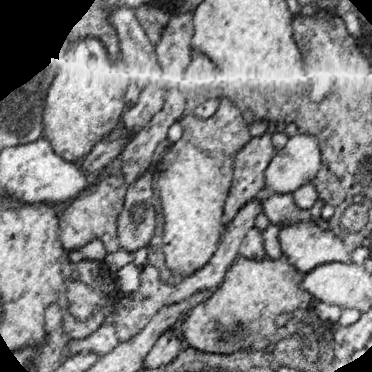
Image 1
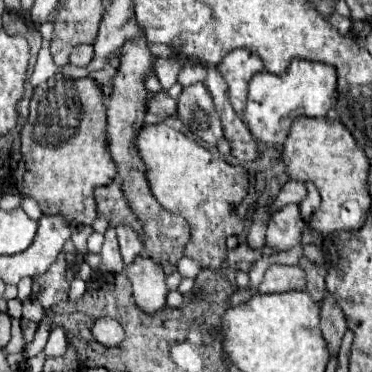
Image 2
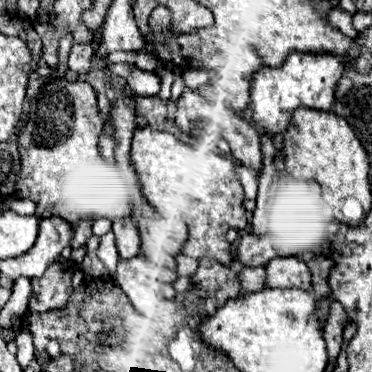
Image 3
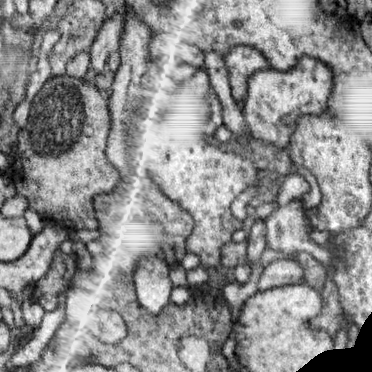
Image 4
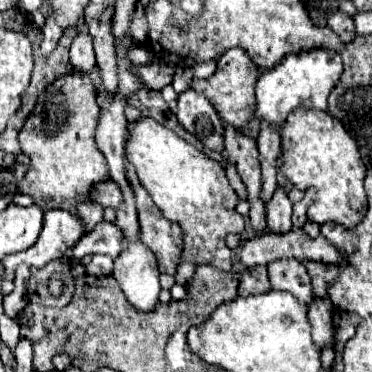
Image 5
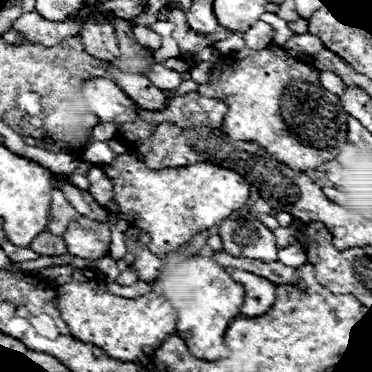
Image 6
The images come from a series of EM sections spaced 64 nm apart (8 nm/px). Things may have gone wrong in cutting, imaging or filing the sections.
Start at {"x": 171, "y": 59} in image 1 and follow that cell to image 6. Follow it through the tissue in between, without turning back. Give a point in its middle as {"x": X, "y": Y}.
{"x": 60, "y": 212}

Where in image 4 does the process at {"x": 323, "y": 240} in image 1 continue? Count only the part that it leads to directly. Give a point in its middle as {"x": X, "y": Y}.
{"x": 29, "y": 268}

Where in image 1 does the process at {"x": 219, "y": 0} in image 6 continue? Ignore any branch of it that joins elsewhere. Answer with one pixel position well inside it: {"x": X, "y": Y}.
{"x": 347, "y": 285}

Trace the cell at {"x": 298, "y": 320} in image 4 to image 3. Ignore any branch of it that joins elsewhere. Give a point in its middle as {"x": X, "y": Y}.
{"x": 273, "y": 337}

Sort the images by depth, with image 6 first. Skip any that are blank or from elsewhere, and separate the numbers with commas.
6, 4, 2, 3, 5, 1

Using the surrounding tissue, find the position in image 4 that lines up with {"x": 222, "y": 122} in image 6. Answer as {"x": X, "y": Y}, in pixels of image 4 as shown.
{"x": 113, "y": 194}

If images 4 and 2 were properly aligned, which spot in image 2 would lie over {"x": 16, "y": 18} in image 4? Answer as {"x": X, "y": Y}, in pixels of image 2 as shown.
{"x": 18, "y": 13}

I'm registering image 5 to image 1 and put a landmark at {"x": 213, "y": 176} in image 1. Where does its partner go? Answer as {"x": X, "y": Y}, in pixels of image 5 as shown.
{"x": 181, "y": 207}

